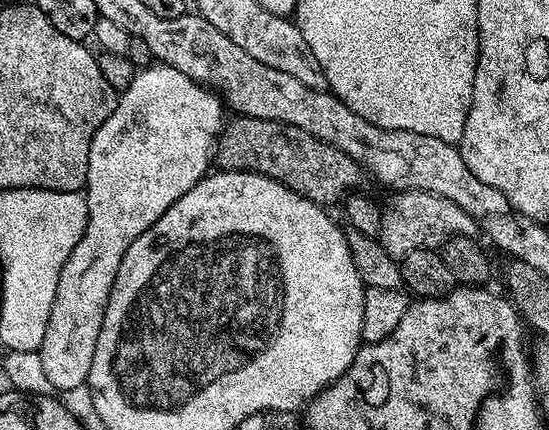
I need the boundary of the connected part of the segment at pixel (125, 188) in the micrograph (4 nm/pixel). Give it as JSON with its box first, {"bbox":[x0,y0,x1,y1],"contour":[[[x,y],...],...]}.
{"bbox":[38,63,226,387],"contour":[[[159,63],[141,68],[130,87],[117,96],[110,119],[98,127],[90,143],[86,231],[78,247],[70,251],[70,259],[66,259],[62,275],[58,275],[58,291],[50,311],[50,323],[38,350],[52,387],[75,387],[87,382],[90,363],[94,363],[94,347],[98,347],[98,331],[102,331],[108,296],[114,287],[118,267],[122,267],[122,255],[126,255],[130,243],[134,243],[142,231],[159,219],[163,210],[182,199],[182,195],[186,195],[186,191],[190,191],[209,172],[216,142],[226,124],[224,113],[225,102],[207,85],[199,85],[194,79],[182,75],[182,71]]]}

